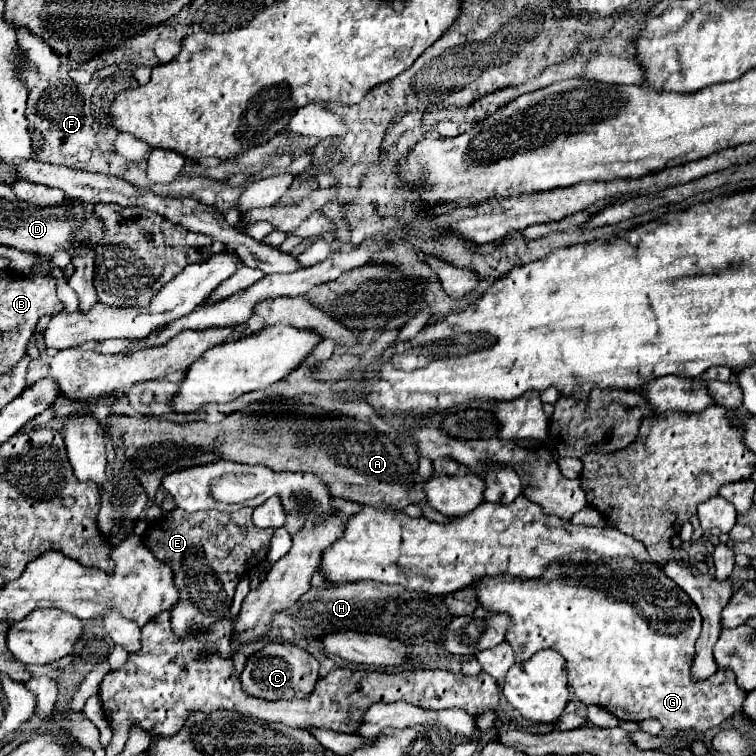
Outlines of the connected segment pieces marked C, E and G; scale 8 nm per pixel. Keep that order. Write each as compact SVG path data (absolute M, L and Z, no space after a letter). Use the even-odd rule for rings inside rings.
M269 642L261 652L253 654L241 674L241 684L247 696L257 696L261 700L305 698L313 692L317 680L319 680L319 662L303 648L281 642Z
M175 508L169 518L161 518L147 526L143 534L145 546L157 560L173 568L175 586L181 594L179 604L171 610L171 628L175 636L185 638L189 632L203 632L209 624L227 618L239 576L249 574L255 566L265 562L273 530L255 528L251 514L251 508L241 508L237 512L205 510L195 514Z
M573 552L573 556L561 556L557 564L551 564L539 578L533 580L517 580L517 576L487 576L481 580L475 580L475 598L479 608L485 608L489 612L497 614L509 614L511 624L507 628L507 642L511 644L515 652L517 662L527 662L535 652L543 648L551 648L559 652L565 662L567 662L567 676L569 676L569 686L577 694L577 698L585 704L595 704L605 708L607 712L615 714L619 720L633 720L641 722L647 718L655 718L663 724L665 730L677 730L677 732L691 732L691 734L703 734L707 730L719 728L723 720L733 716L735 712L741 710L741 704L745 700L745 692L737 686L733 670L729 668L719 668L711 678L693 682L691 680L691 662L695 656L695 640L701 634L701 614L697 612L697 606L689 600L689 596L661 572L661 568L653 568L653 564L645 564L645 560L633 560L633 556L593 556L593 552Z

